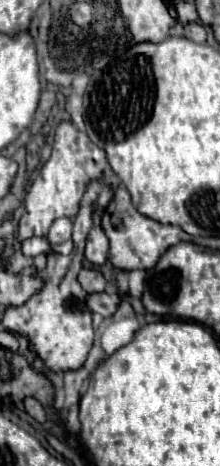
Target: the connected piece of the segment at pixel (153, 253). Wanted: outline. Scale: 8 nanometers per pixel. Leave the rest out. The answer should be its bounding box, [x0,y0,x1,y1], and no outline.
[102,187,202,271]

